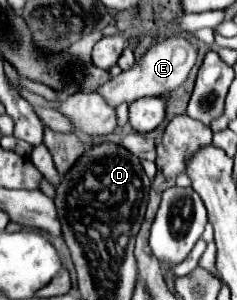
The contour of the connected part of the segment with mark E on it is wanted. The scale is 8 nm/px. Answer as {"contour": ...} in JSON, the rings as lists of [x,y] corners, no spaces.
{"contour":[[[174,35],[162,43],[156,43],[148,49],[148,53],[142,57],[140,63],[136,63],[132,69],[116,75],[110,79],[110,83],[106,83],[106,87],[100,87],[98,93],[106,99],[106,103],[110,103],[110,107],[118,107],[120,103],[132,103],[140,97],[154,97],[154,95],[162,95],[162,93],[170,93],[172,89],[180,87],[190,69],[196,63],[196,47],[192,43],[186,41],[186,37],[182,35]]]}

